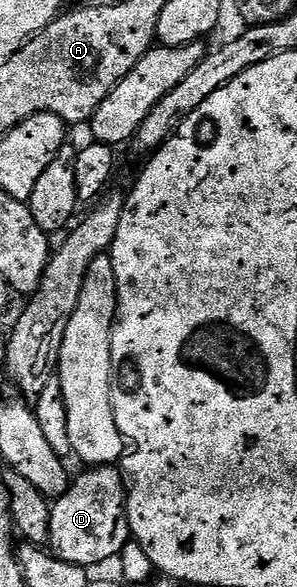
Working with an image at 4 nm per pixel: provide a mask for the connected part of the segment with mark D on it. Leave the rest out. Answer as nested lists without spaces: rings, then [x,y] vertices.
[[[116,465],[95,466],[72,479],[69,490],[52,503],[50,512],[50,545],[52,553],[67,560],[67,564],[94,568],[100,562],[109,562],[120,555],[121,550],[131,541],[129,532],[129,494],[125,490],[124,477]]]

